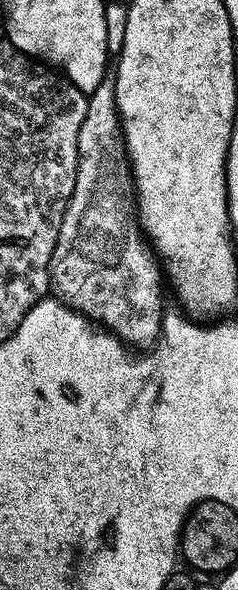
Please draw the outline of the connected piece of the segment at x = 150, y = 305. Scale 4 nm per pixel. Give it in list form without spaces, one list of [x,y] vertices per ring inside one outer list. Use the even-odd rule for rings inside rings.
[[[106,79],[88,96],[90,109],[88,110],[88,118],[84,118],[84,126],[80,126],[80,138],[78,145],[80,146],[80,158],[78,159],[78,177],[76,178],[76,190],[70,199],[68,210],[64,214],[64,226],[60,226],[60,238],[56,242],[56,250],[52,254],[52,266],[50,267],[50,286],[53,295],[62,304],[67,304],[69,308],[73,308],[75,312],[82,313],[87,320],[95,325],[101,326],[103,329],[109,330],[114,334],[122,334],[126,328],[126,323],[131,320],[132,323],[138,324],[141,320],[146,320],[150,316],[150,324],[154,330],[161,329],[164,319],[164,311],[162,312],[162,276],[164,280],[164,272],[158,269],[160,265],[159,257],[156,255],[155,249],[148,243],[147,237],[144,235],[144,229],[138,218],[138,205],[136,203],[134,182],[130,170],[130,162],[126,154],[126,146],[122,135],[122,120],[118,116],[118,103],[116,102],[116,90],[114,89],[114,80]]]

